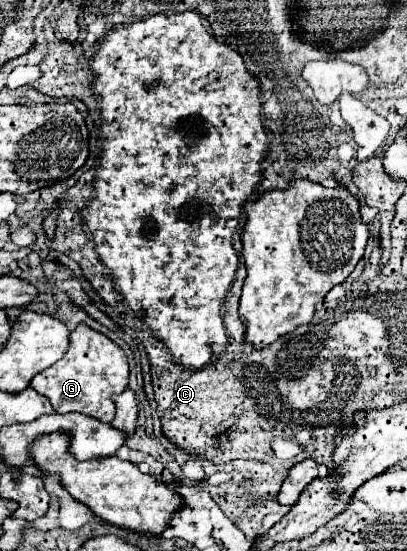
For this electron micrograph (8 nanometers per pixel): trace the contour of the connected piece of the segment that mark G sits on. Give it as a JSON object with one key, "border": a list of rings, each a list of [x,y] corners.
{"border":[[[79,324],[71,332],[69,350],[47,370],[31,380],[31,388],[49,398],[57,412],[81,412],[101,422],[111,422],[115,416],[113,394],[123,392],[129,384],[129,364],[125,352],[105,334]]]}

